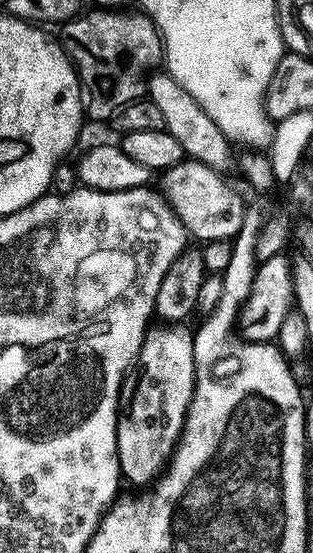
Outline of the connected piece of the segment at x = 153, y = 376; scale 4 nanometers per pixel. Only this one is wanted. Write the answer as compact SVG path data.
M184 324L156 325L145 333L144 342L140 345L138 366L141 366L141 370L137 369L120 391L120 408L116 419L116 452L120 460L120 473L125 483L133 482L136 486L155 483L164 474L176 453L180 435L184 433L184 422L188 419L192 394L196 390L193 331L188 331Z

